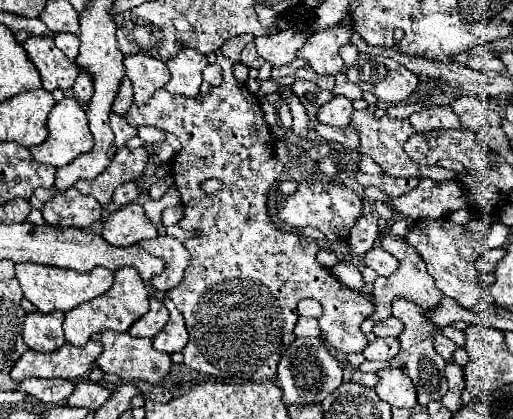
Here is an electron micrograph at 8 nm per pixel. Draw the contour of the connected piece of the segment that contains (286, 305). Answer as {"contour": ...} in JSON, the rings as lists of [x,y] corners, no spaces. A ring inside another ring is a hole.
{"contour":[[[220,51],[218,65],[224,69],[224,81],[218,87],[212,87],[208,95],[198,95],[194,99],[184,95],[172,95],[166,89],[158,89],[144,105],[132,105],[126,113],[126,121],[132,127],[152,125],[162,131],[170,131],[178,137],[182,149],[172,157],[170,173],[174,177],[174,185],[180,191],[184,217],[180,219],[180,227],[186,231],[198,231],[196,237],[186,239],[184,247],[190,253],[190,265],[186,267],[182,285],[168,291],[168,297],[174,301],[176,309],[182,313],[186,321],[186,329],[190,335],[188,345],[184,347],[184,363],[198,371],[226,381],[264,381],[276,375],[276,367],[284,349],[294,341],[294,325],[298,319],[298,301],[300,299],[316,299],[324,313],[318,317],[320,323],[320,339],[344,355],[360,353],[368,345],[364,333],[360,331],[360,323],[370,317],[374,311],[372,295],[362,295],[360,291],[352,291],[344,287],[330,269],[322,267],[316,261],[316,253],[320,251],[318,243],[280,231],[268,217],[266,197],[276,179],[280,179],[284,165],[278,159],[272,159],[274,139],[270,135],[270,127],[264,121],[260,101],[254,97],[248,87],[232,75],[232,61],[224,59]],[[206,179],[218,179],[222,189],[214,193],[202,191],[202,183]]]}

